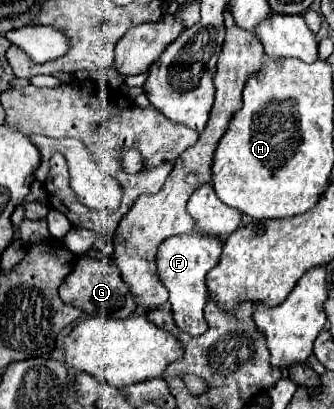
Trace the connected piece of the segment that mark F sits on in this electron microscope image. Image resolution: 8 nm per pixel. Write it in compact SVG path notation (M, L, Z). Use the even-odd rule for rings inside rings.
M200 231L190 235L176 235L166 239L156 255L158 261L158 275L162 283L170 291L170 305L174 311L176 325L190 335L200 335L208 331L208 323L202 317L202 309L208 303L208 287L206 287L206 275L212 267L216 267L220 255L222 255L224 239L218 235L202 235Z

